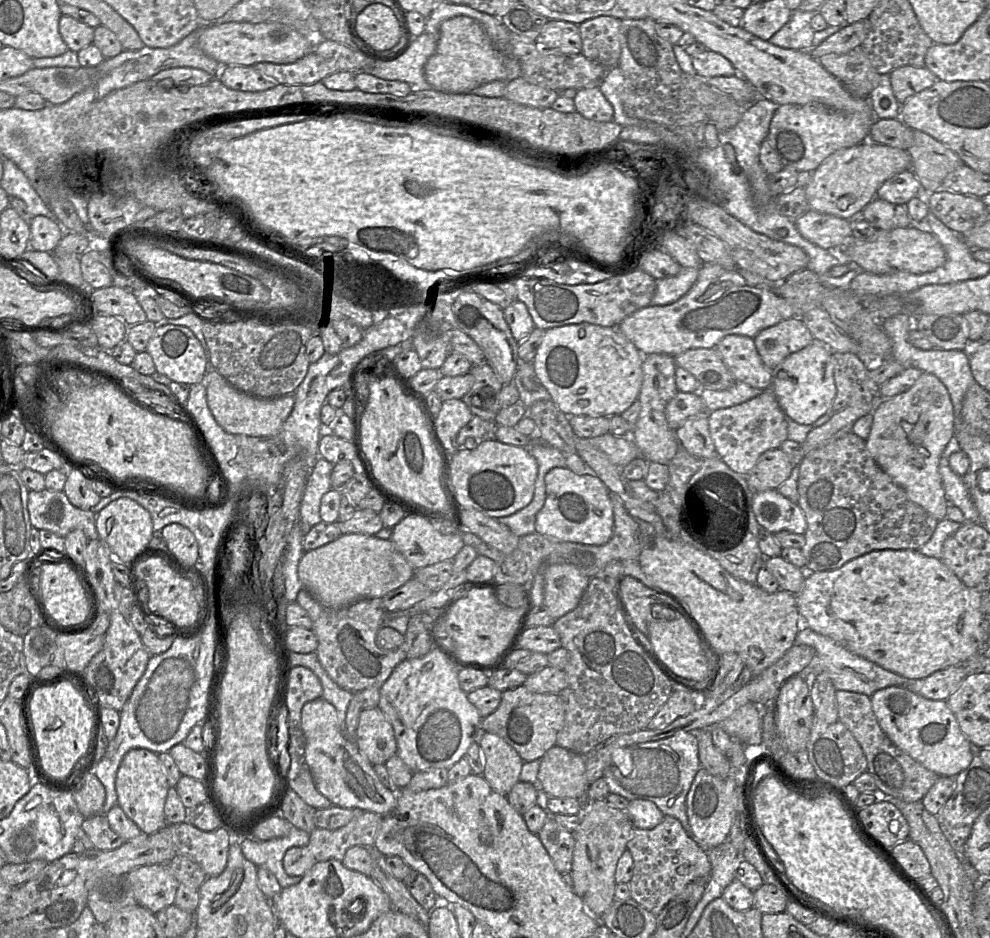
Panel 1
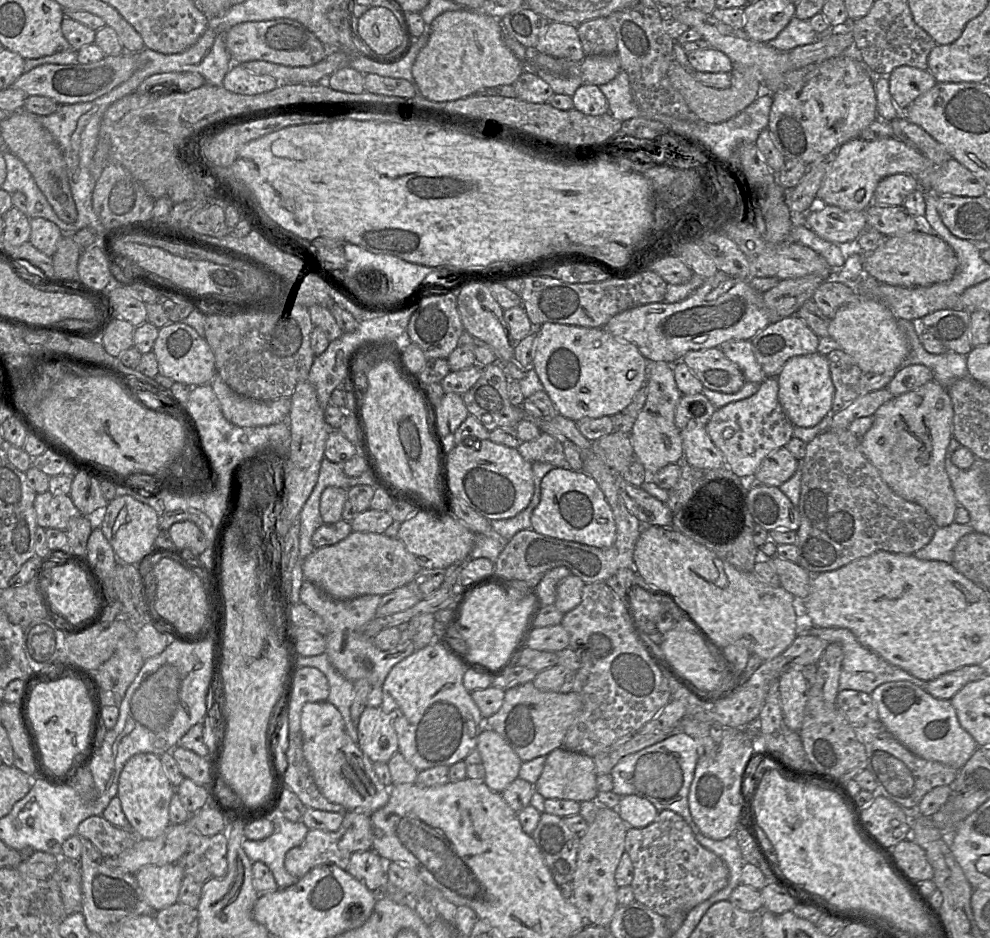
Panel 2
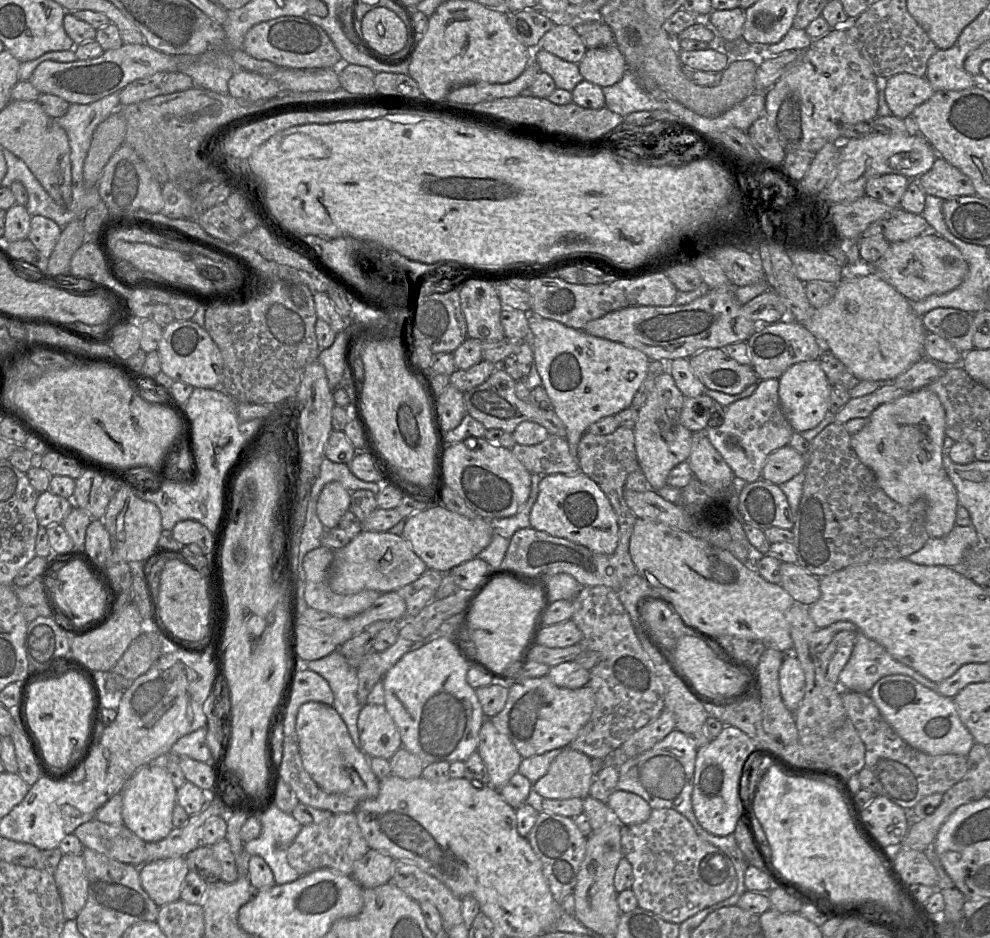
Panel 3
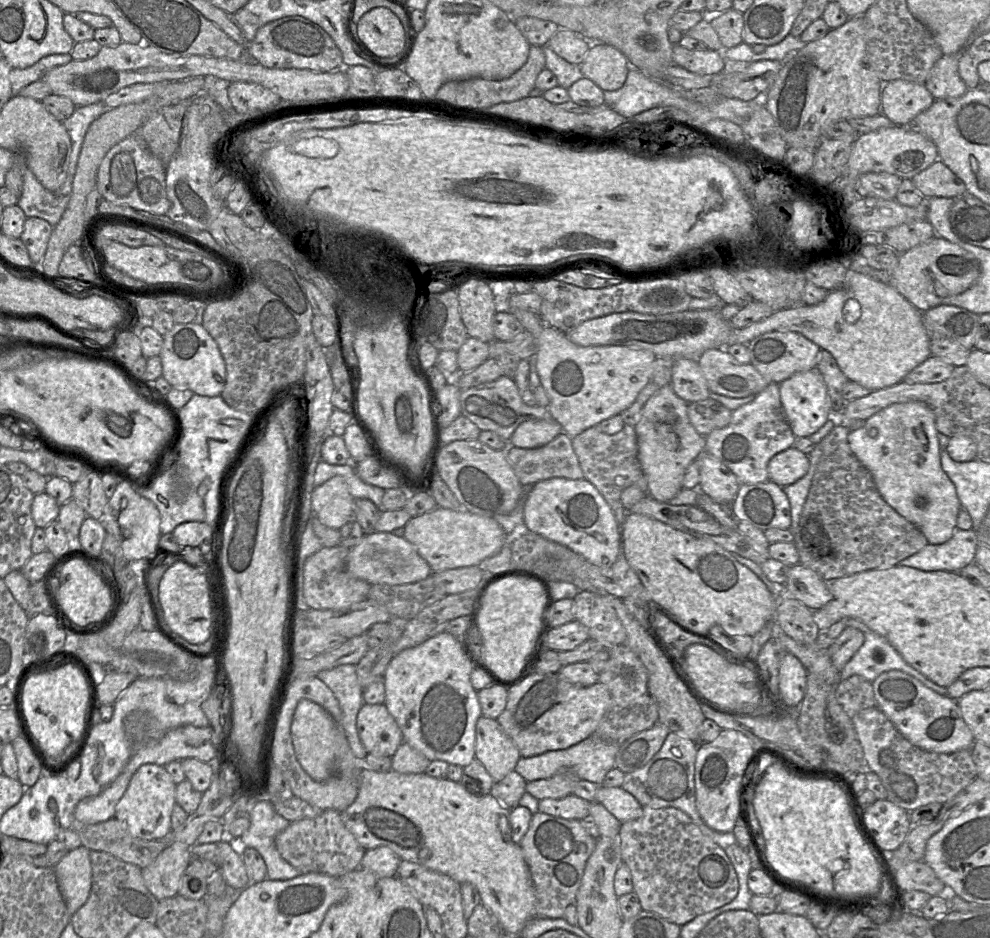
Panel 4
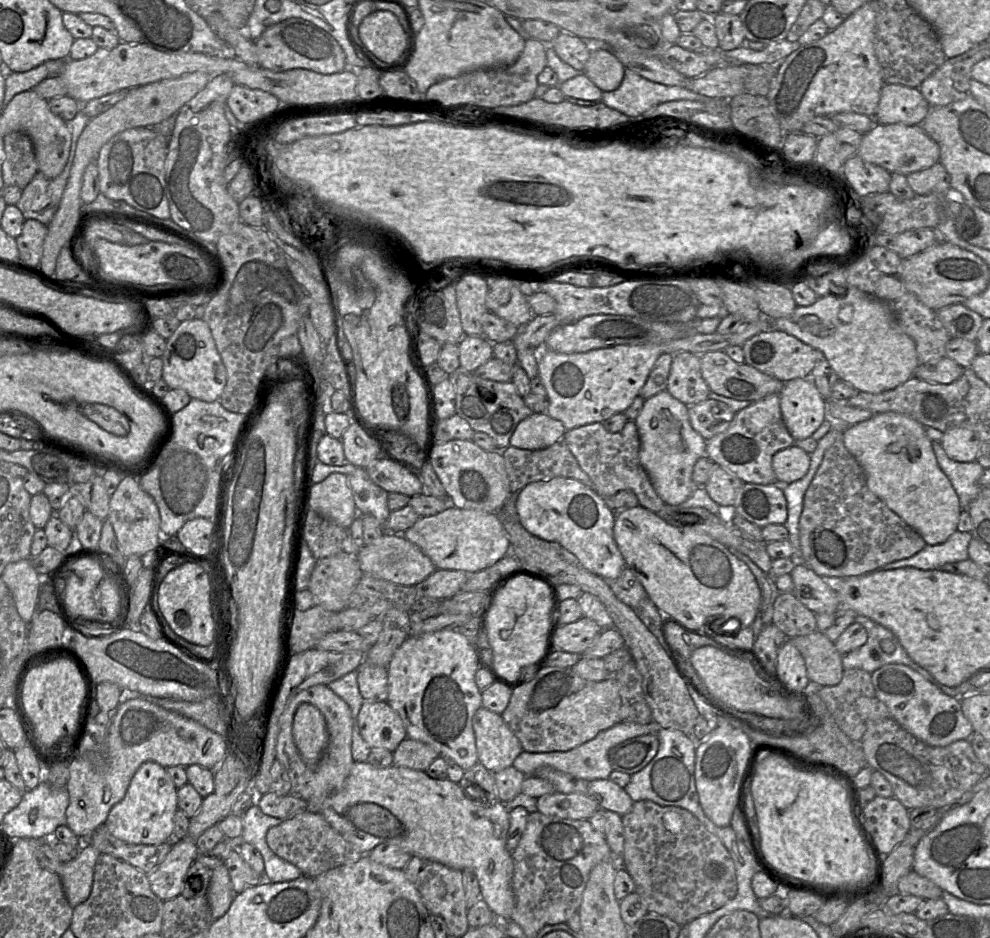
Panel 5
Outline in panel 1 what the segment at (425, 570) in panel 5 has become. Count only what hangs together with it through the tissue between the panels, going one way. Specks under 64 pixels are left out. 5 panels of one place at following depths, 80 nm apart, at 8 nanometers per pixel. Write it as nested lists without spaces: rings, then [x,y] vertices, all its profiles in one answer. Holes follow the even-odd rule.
[[[342,534],[319,548],[305,551],[298,563],[297,572],[302,588],[327,607],[347,607],[361,599],[382,598],[414,575],[414,569],[395,549],[390,539],[384,540],[368,534]]]

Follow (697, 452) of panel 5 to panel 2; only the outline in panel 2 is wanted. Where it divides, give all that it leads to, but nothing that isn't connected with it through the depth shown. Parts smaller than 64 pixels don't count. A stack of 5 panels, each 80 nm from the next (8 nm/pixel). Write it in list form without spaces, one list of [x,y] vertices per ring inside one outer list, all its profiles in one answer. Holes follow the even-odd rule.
[[[661,361],[648,362],[646,388],[646,402],[635,419],[630,440],[635,459],[644,466],[648,477],[651,477],[668,464],[684,462],[681,430],[674,421],[682,394],[676,385],[672,364]]]

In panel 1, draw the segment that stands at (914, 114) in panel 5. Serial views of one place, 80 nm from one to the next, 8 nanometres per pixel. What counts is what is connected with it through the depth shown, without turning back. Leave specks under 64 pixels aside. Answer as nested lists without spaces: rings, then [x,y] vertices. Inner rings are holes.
[[[906,65],[896,68],[889,74],[893,94],[900,104],[909,97],[933,86],[938,80],[926,66]]]

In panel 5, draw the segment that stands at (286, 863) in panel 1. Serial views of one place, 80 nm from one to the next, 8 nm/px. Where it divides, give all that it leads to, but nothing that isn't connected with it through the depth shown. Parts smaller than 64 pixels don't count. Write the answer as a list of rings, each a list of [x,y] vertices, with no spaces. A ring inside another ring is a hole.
[[[306,810],[268,829],[266,841],[281,859],[295,865],[303,876],[315,878],[333,868],[357,862],[363,855],[346,841],[319,812]]]

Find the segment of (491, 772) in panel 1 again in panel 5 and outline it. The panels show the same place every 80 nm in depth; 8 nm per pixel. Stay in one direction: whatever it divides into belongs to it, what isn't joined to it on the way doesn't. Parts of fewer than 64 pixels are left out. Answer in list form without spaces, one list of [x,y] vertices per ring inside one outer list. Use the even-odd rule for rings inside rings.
[[[480,707],[473,716],[472,726],[478,763],[492,773],[512,766],[515,758],[524,751],[499,714]]]

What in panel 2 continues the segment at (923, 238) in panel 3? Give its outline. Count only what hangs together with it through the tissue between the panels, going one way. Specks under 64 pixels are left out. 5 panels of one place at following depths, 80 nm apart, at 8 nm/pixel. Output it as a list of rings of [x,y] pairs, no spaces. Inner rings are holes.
[[[921,230],[884,237],[883,242],[871,253],[862,253],[864,272],[881,283],[892,286],[927,287],[949,281],[958,267],[952,247],[936,234]]]

